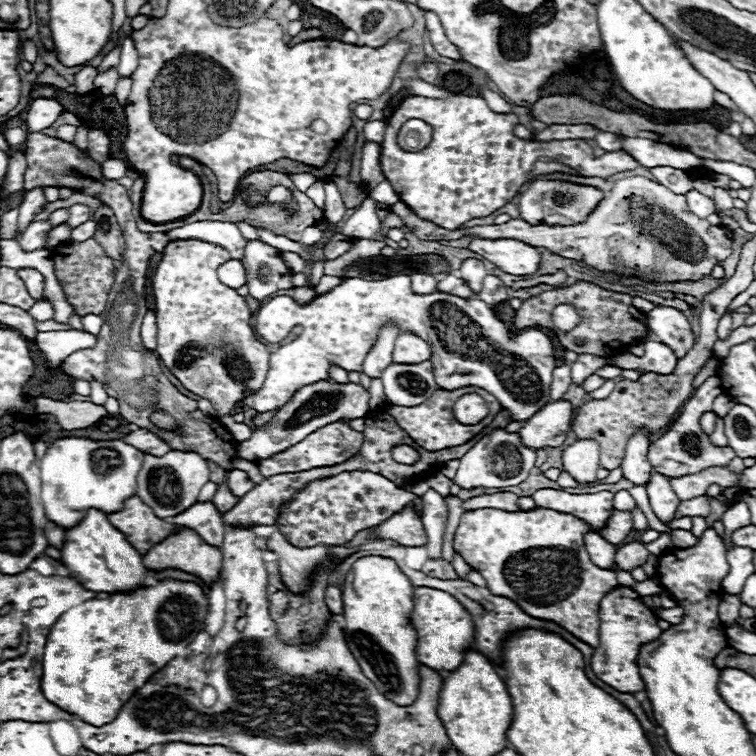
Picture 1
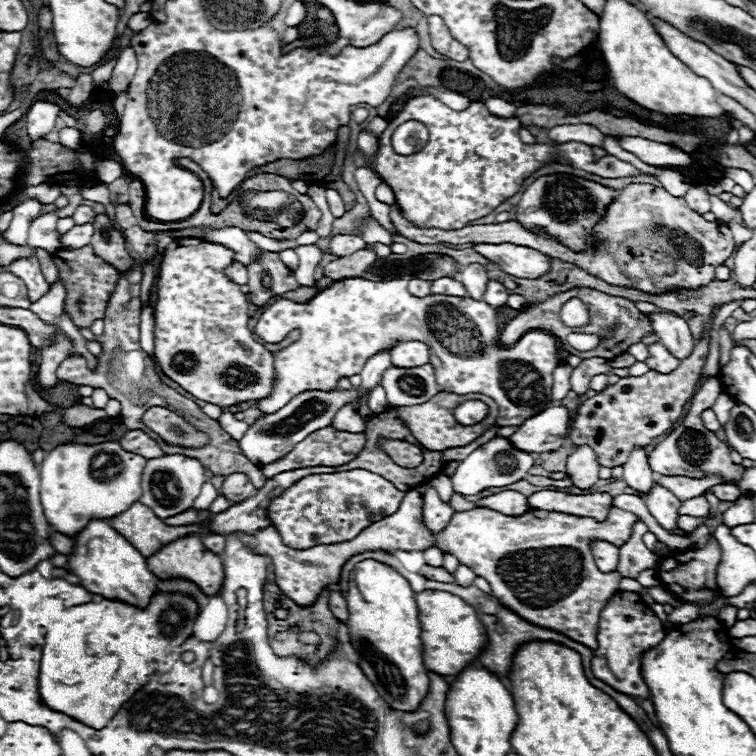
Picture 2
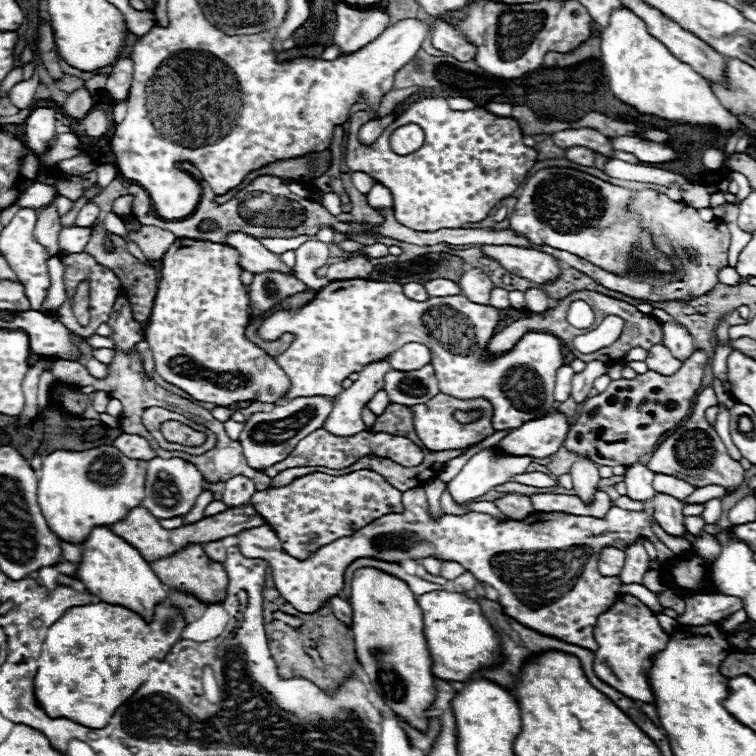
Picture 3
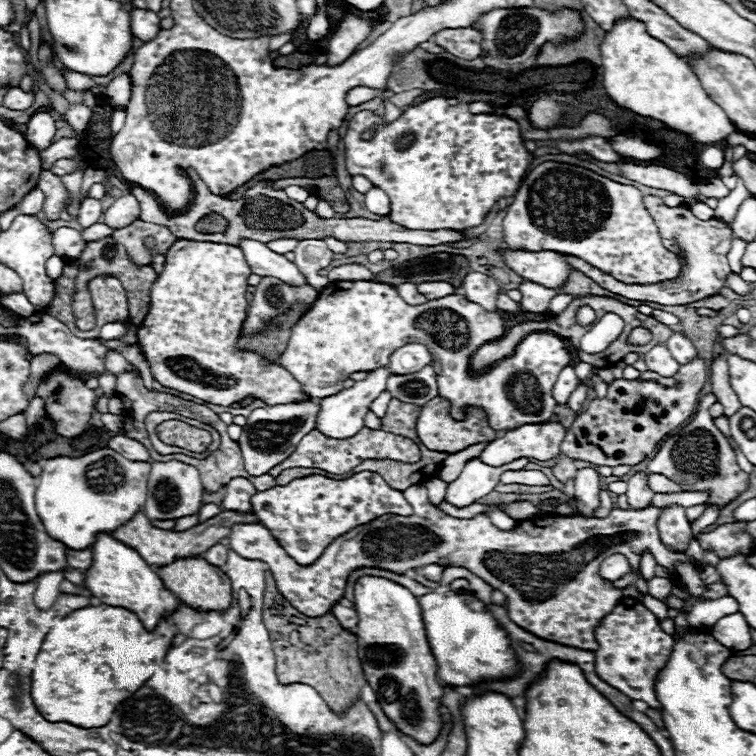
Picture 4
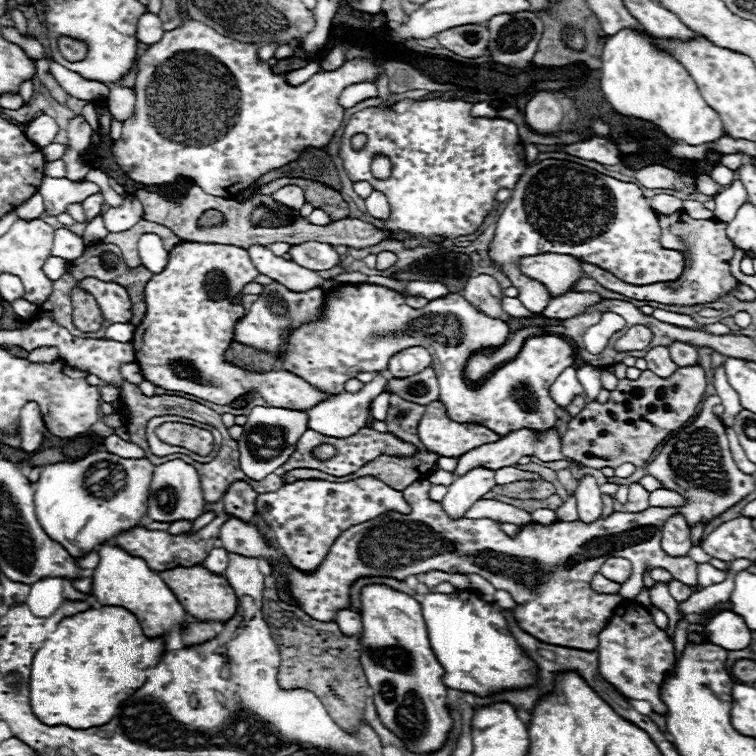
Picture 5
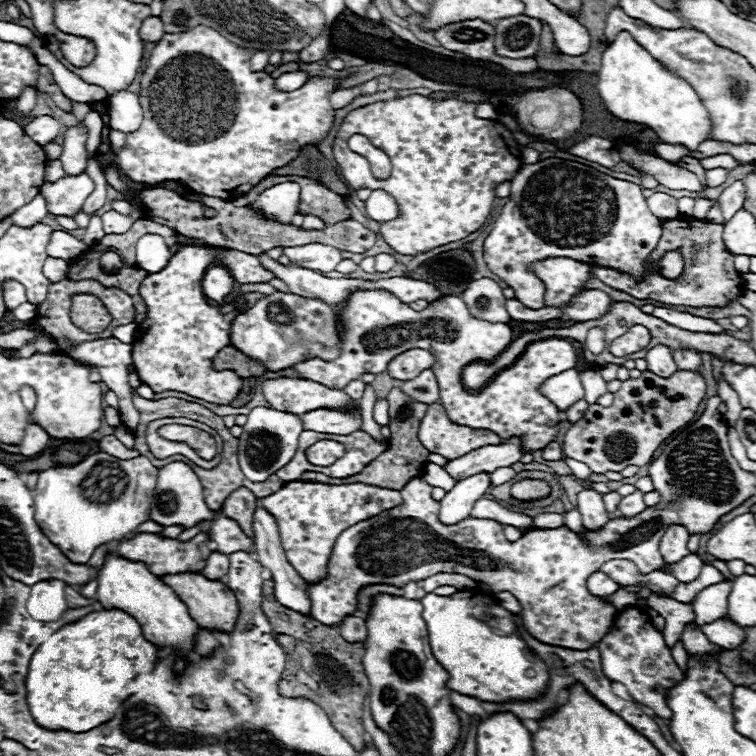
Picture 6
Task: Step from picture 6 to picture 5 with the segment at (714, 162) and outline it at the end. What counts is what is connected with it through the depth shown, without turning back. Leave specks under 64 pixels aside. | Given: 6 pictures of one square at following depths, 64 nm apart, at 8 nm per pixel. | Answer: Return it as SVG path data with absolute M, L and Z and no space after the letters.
M724 154L724 156L720 156L720 160L714 166L726 166L730 170L736 170L742 164L746 164L746 156L742 156L742 154Z

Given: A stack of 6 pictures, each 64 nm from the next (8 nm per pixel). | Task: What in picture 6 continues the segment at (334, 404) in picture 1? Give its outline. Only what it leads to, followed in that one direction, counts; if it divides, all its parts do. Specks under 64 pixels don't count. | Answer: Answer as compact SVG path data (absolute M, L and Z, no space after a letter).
M264 406L254 408L248 414L248 422L244 424L244 432L240 436L240 446L238 446L238 462L244 476L252 482L264 482L268 476L284 468L298 450L300 432L302 432L302 420L296 414Z

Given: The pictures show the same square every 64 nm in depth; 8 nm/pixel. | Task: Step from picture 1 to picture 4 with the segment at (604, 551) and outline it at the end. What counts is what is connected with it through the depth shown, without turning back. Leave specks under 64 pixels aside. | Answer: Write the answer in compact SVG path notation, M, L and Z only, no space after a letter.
M614 554L614 556L608 556L602 564L600 564L600 576L606 578L606 580L620 580L624 578L626 574L630 572L630 564L624 556L620 554Z

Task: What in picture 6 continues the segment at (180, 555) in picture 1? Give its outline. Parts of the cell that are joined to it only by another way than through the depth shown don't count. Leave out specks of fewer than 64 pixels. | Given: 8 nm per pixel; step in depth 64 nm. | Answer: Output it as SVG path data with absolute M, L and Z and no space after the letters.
M196 572L168 574L168 576L162 576L162 580L176 592L176 596L180 596L180 600L184 600L190 616L198 622L200 628L206 628L210 632L222 632L222 634L230 634L234 630L238 620L238 602L234 592L224 582L208 580Z

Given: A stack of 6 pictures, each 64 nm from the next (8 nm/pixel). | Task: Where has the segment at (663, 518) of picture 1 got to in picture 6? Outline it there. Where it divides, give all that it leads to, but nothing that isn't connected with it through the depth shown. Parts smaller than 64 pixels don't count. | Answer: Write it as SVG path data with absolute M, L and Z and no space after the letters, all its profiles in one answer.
M670 526L664 536L662 536L662 542L660 542L660 552L662 552L662 558L664 562L668 564L676 564L680 562L684 556L688 556L688 548L686 548L686 542L688 542L688 532L684 526Z

